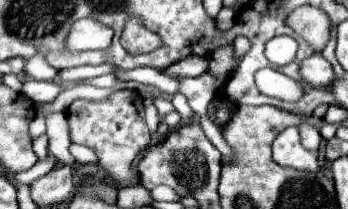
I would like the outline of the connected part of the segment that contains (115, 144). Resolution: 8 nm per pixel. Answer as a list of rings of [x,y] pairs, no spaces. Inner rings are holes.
[[[118,90],[104,102],[74,100],[70,104],[70,108],[66,110],[66,116],[68,116],[71,142],[92,148],[100,158],[98,164],[106,170],[106,174],[114,180],[114,184],[118,188],[132,186],[132,182],[136,182],[136,174],[132,172],[132,162],[134,162],[134,158],[138,158],[140,152],[144,152],[150,146],[150,132],[148,132],[148,126],[144,120],[144,106],[142,106],[140,94],[136,90]]]

